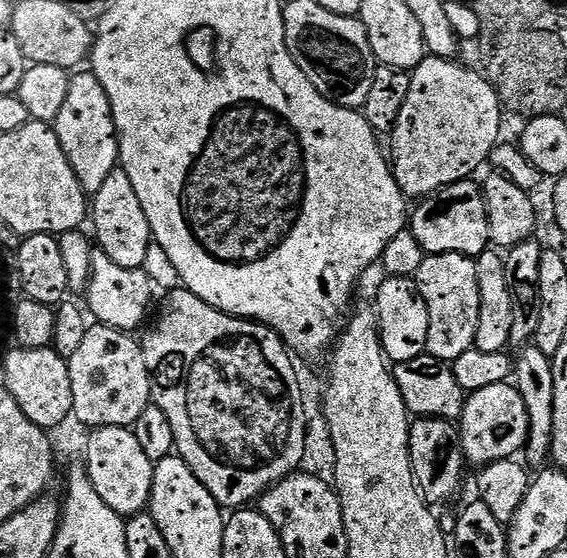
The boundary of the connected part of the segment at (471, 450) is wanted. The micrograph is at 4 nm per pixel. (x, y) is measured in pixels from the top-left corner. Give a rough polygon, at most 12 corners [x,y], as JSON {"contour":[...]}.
{"contour":[[514,384],[481,387],[457,422],[475,467],[514,458],[529,411]]}

